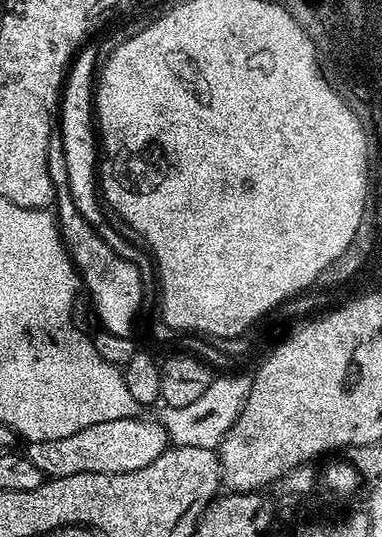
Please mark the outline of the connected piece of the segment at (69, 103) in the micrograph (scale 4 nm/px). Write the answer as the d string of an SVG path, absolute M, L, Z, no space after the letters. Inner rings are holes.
M86 44L80 48L75 55L64 78L60 94L57 125L65 148L65 165L68 172L70 195L73 197L73 203L77 204L77 209L81 215L98 230L100 235L109 243L109 247L113 247L113 251L117 251L117 255L121 255L121 259L129 259L129 263L136 265L140 273L147 275L150 274L150 269L151 272L153 269L152 254L138 240L135 240L136 242L130 241L126 237L128 234L118 224L109 226L101 211L102 204L97 184L99 140L94 120L94 86L99 58L97 59L96 47L91 44Z

